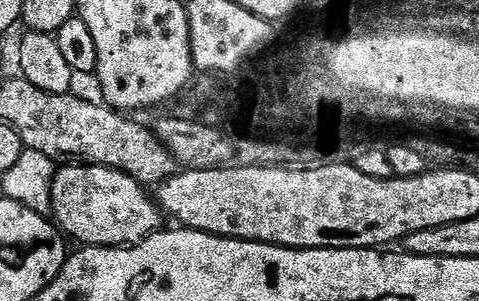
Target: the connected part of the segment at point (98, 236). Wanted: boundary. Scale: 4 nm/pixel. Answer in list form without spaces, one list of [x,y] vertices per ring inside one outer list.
[[[66,164],[53,178],[52,204],[58,226],[85,247],[129,247],[163,227],[164,213],[147,189],[122,171],[94,165]]]

